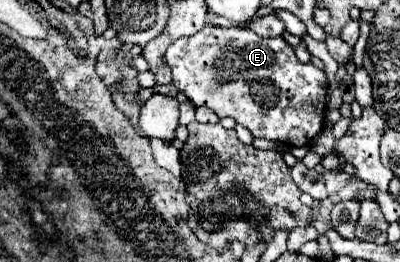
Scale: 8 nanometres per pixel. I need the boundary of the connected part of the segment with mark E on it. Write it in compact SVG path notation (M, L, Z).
M205 25L199 33L177 39L167 49L165 61L173 69L175 87L195 107L209 107L219 117L233 117L239 125L247 127L253 137L305 147L323 129L321 111L327 109L327 77L315 65L301 63L283 37L259 37L251 29Z

